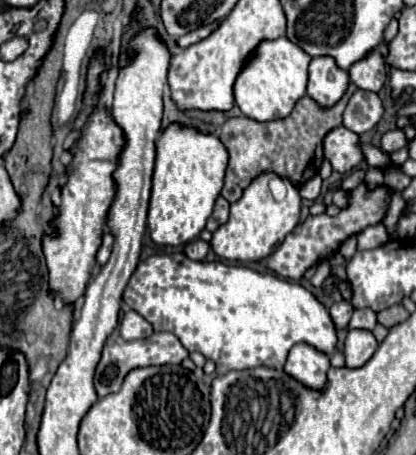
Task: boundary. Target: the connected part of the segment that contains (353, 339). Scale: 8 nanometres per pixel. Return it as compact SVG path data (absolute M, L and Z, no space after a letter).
M351 329L347 339L345 339L345 347L343 347L343 355L345 355L345 367L349 369L357 369L363 367L375 353L377 349L377 341L373 337L371 331L363 331L363 329Z

